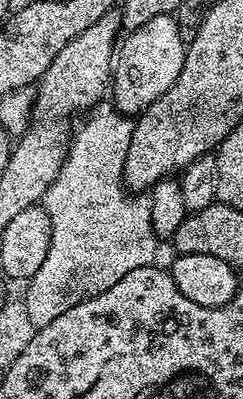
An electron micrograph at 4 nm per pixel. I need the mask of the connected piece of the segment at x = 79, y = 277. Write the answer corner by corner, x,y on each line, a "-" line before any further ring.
101,104
79,123
72,135
68,159
64,161
64,167
58,172
54,184
50,184
45,192
42,203
50,216
52,236
50,252
46,252
42,268
34,272
26,296
30,320
36,328
50,324
50,320
58,320
58,316
76,305
78,300
100,294
106,288
118,284
126,272
134,272
134,268
150,266
157,261
158,239
152,227
151,201
139,193
130,192
124,184
124,165
126,152
130,152
133,125
133,119
116,109
115,105

